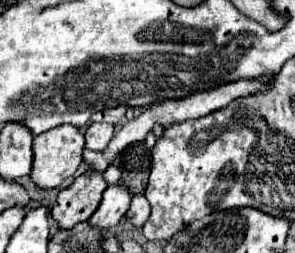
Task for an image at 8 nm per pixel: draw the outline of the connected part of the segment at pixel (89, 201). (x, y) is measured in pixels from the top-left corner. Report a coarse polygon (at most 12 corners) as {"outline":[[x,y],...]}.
{"outline":[[83,174],[61,190],[51,210],[63,230],[97,210],[103,174]]}

